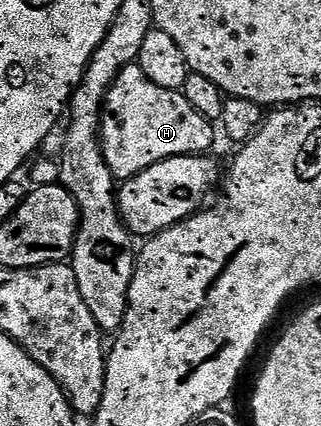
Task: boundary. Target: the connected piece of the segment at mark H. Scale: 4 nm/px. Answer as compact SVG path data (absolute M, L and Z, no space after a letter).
M131 65L123 68L113 81L113 87L107 92L105 105L101 115L101 151L107 160L107 168L111 168L113 177L118 180L134 178L139 172L151 168L151 164L159 164L168 158L178 158L184 154L204 155L213 146L214 123L209 122L191 104L187 104L184 93L180 90L159 88L143 76L143 68Z

